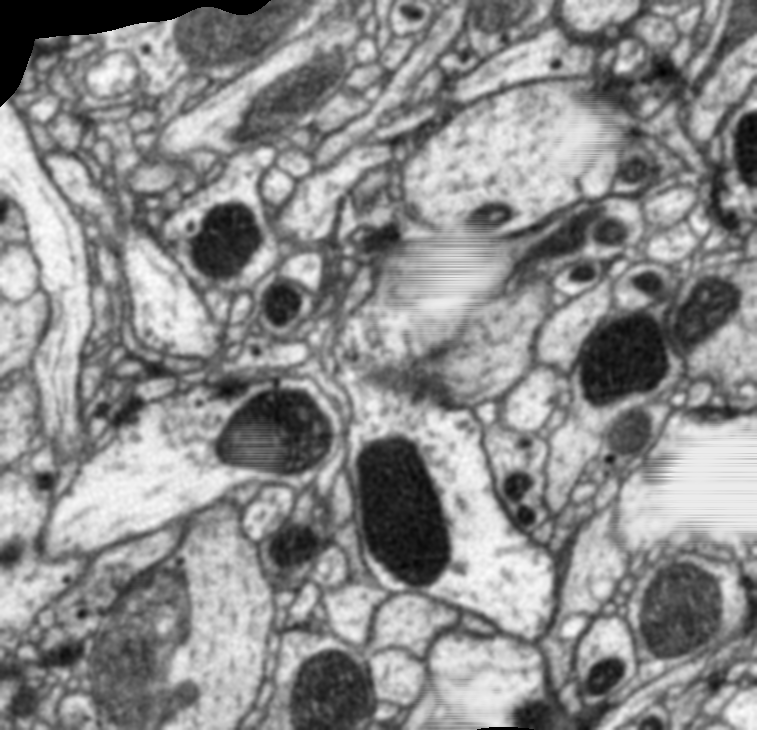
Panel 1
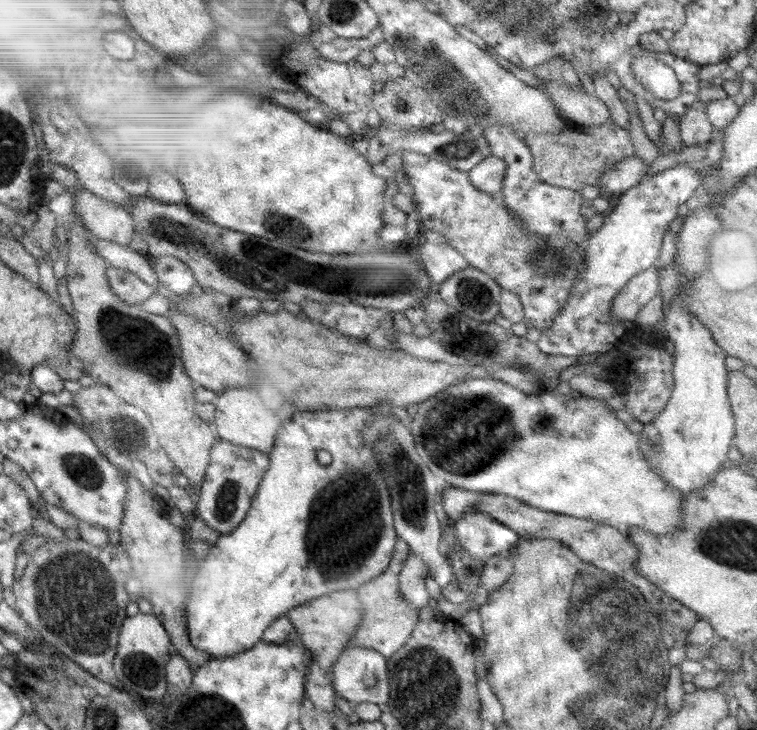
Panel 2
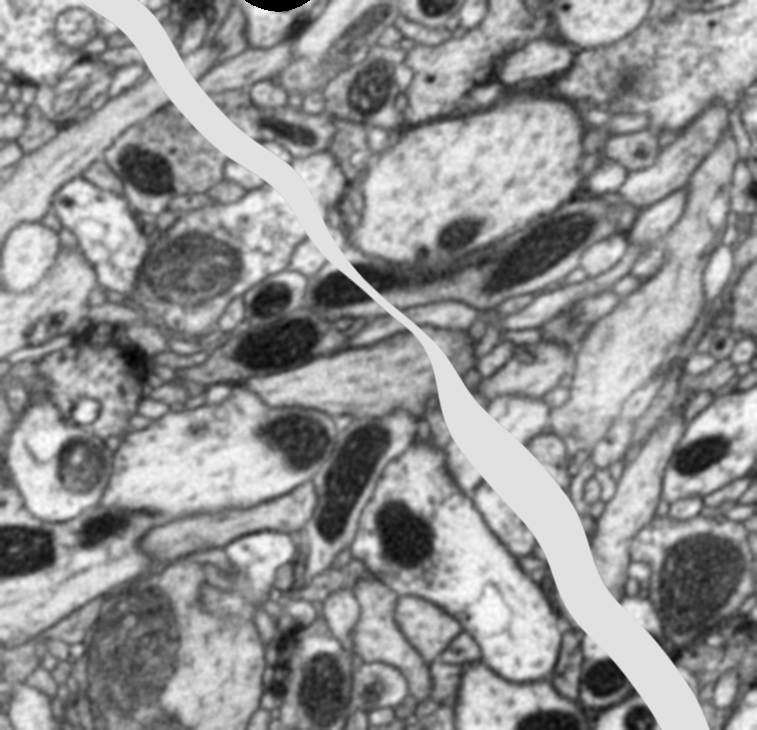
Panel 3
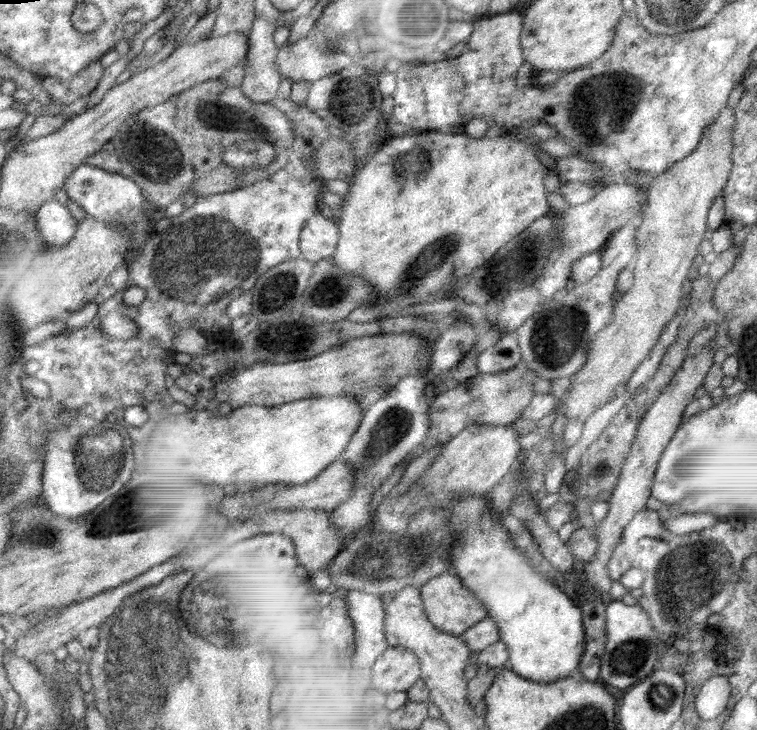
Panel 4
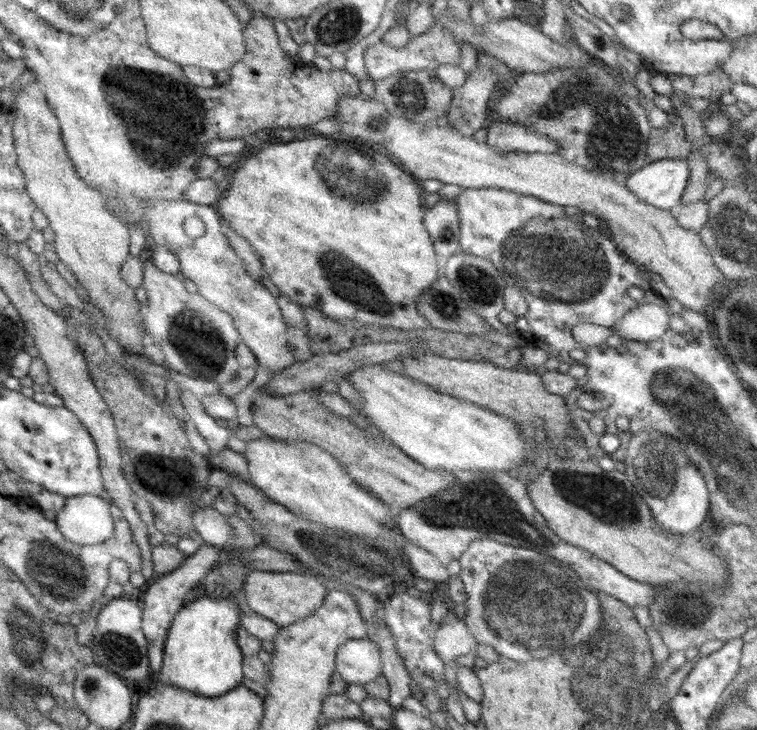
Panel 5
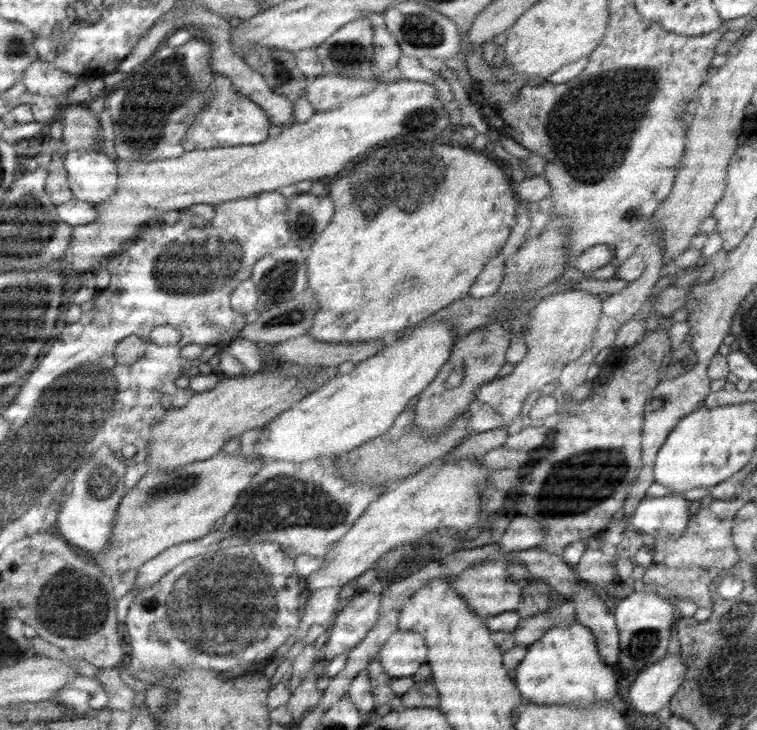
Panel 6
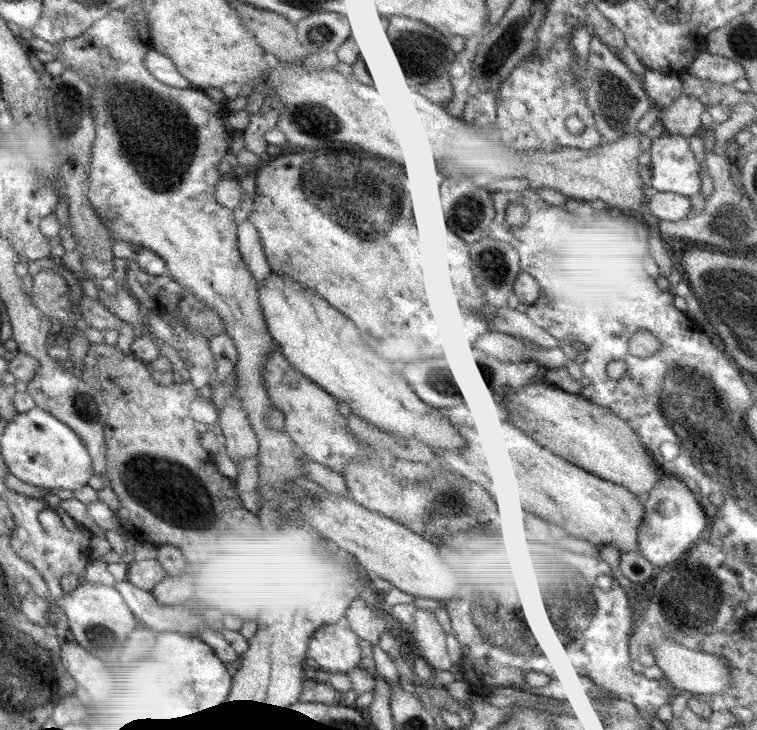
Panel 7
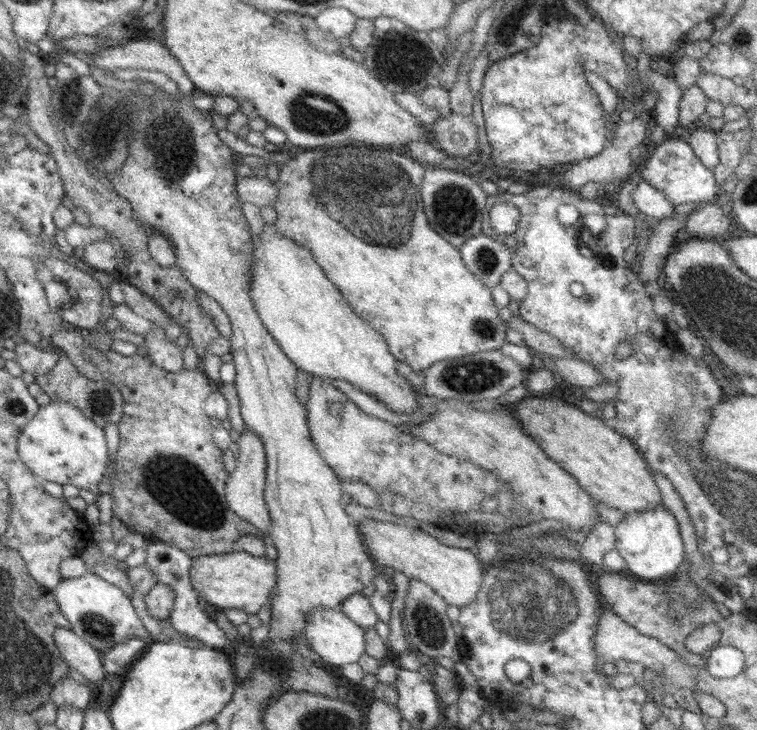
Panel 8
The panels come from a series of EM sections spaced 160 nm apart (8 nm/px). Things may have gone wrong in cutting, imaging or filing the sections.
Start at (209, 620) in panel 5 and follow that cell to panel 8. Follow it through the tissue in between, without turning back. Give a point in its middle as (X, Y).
(180, 684)

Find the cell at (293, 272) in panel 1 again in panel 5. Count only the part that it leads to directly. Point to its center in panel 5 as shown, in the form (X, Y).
(442, 223)

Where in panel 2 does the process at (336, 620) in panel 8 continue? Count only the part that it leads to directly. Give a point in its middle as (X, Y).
(360, 675)

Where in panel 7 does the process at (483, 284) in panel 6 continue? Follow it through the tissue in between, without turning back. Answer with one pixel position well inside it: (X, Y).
(249, 244)

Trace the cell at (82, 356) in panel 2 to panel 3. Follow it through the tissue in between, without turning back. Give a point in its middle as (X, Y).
(626, 348)

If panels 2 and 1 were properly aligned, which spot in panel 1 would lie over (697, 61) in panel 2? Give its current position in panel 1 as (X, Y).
(59, 61)

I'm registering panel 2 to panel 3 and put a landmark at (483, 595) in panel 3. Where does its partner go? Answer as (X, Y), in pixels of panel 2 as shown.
(256, 582)

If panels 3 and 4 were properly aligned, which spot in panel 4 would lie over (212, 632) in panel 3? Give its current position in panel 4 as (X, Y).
(221, 625)

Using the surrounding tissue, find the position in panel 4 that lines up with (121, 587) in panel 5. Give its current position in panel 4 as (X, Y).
(635, 587)

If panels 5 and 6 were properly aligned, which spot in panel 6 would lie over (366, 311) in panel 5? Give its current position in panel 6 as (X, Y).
(390, 311)

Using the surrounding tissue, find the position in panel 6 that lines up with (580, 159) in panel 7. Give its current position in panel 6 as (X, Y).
(183, 161)

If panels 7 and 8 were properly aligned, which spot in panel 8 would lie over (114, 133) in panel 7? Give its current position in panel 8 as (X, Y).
(122, 131)

